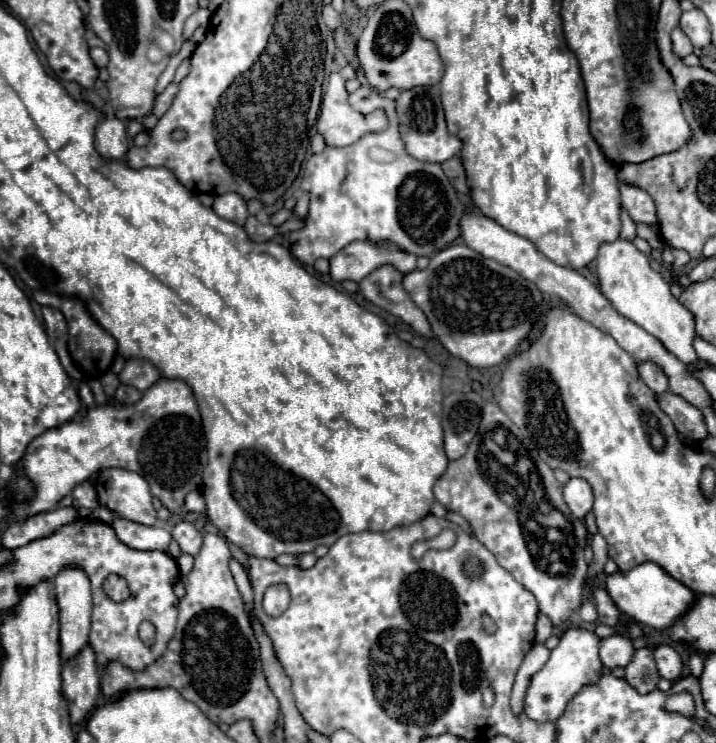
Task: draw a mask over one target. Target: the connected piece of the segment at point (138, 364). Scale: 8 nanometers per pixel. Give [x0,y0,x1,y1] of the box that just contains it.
[120,359,160,391]

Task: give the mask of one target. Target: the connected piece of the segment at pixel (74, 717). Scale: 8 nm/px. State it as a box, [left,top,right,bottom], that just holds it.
[62,647,100,725]

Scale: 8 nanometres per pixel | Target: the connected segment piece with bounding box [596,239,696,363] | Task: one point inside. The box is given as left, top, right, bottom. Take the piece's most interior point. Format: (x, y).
(638, 292)

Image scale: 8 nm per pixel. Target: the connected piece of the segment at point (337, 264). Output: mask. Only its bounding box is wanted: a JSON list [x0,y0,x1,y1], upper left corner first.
[330,241,416,281]

